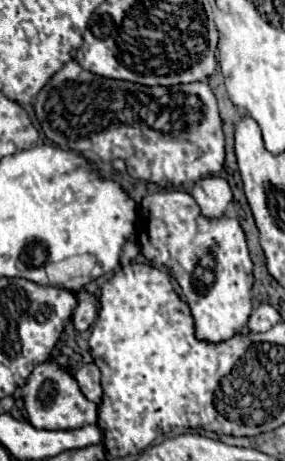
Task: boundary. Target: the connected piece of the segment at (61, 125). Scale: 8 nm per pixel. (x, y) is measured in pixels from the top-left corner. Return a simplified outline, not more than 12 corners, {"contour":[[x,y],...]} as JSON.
{"contour":[[65,63],[35,97],[61,149],[135,179],[217,175],[205,81],[145,87]]}

